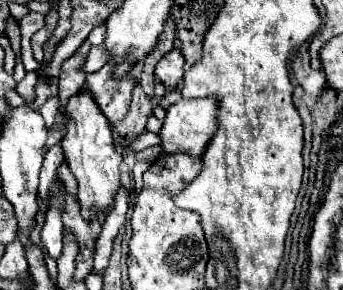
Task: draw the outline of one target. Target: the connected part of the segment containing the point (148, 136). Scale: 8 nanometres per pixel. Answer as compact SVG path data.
M143 131L143 133L131 143L131 149L143 151L143 149L153 147L153 145L161 145L161 143L159 143L159 135L157 135L157 133L151 133L151 131Z

